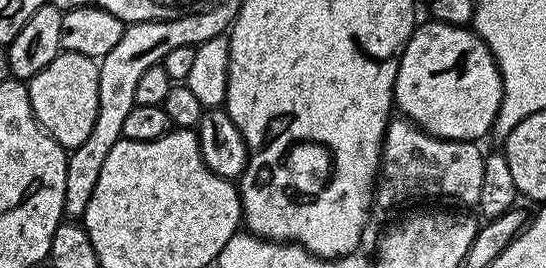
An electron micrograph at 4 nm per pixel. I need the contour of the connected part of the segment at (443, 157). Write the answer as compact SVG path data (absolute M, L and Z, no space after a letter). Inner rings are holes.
M401 115L390 120L385 132L385 142L381 148L381 171L375 186L376 208L389 209L400 201L421 201L424 197L438 197L441 201L458 201L458 206L477 205L479 191L483 188L483 163L486 154L477 150L472 141L448 141L442 137L433 137L414 125L408 117Z

